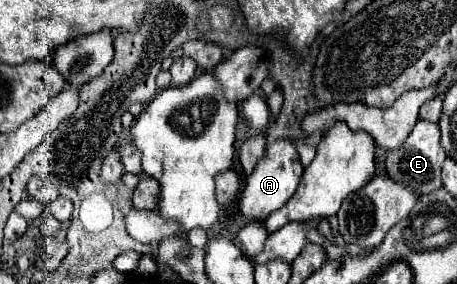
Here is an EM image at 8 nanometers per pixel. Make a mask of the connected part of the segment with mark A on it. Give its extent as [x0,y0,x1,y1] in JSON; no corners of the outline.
[239,138,303,222]

